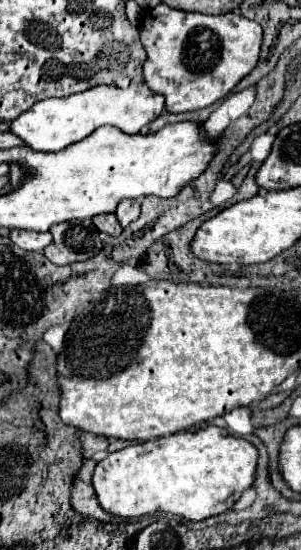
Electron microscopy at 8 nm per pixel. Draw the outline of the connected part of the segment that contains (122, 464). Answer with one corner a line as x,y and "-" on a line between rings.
209,425
197,431
185,431
185,433
175,433
175,435
159,437
153,441
137,443
107,455
95,467
93,485
95,485
101,507
125,519
155,515
155,513
171,513
187,521
203,521
203,519
227,513
239,501
243,491
255,483
257,459
259,459
259,451
251,441
233,437
223,427

